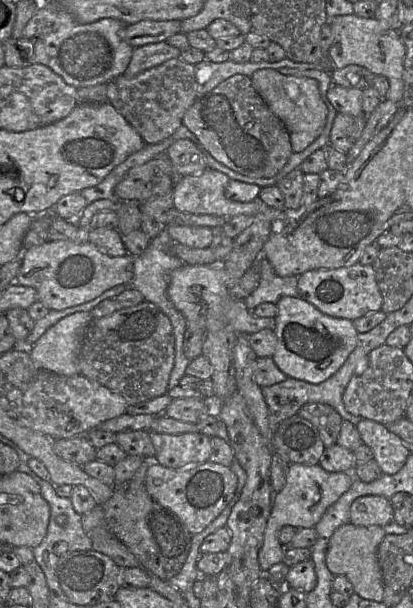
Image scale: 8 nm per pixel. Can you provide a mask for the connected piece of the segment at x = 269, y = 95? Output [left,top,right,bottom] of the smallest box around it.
[250,69,328,153]

